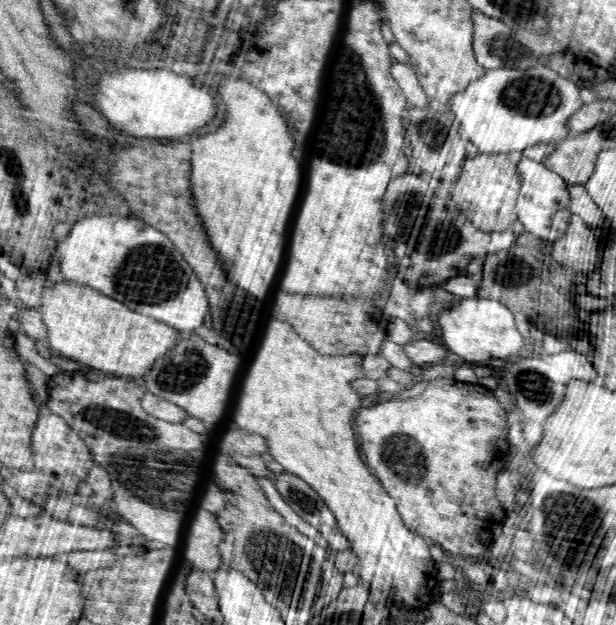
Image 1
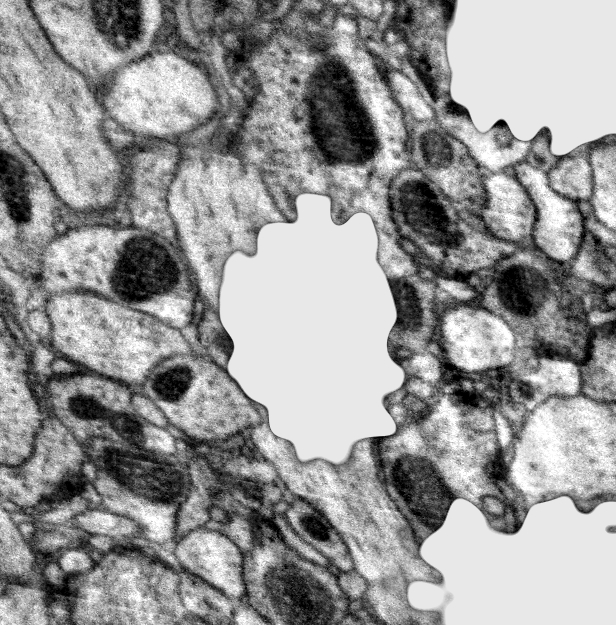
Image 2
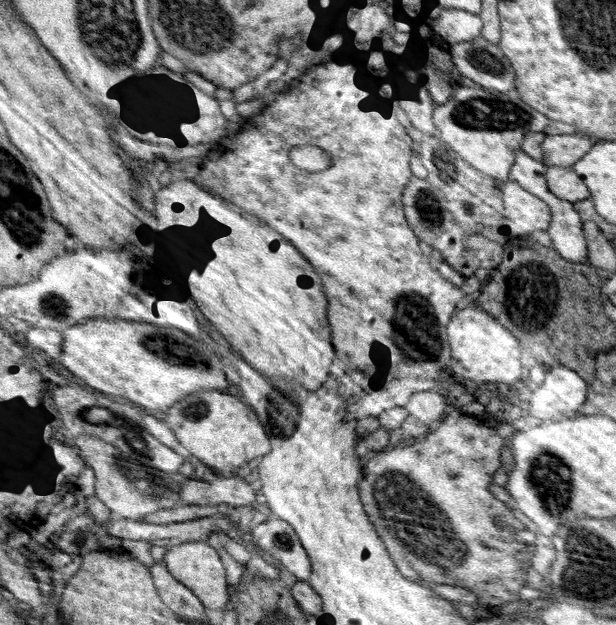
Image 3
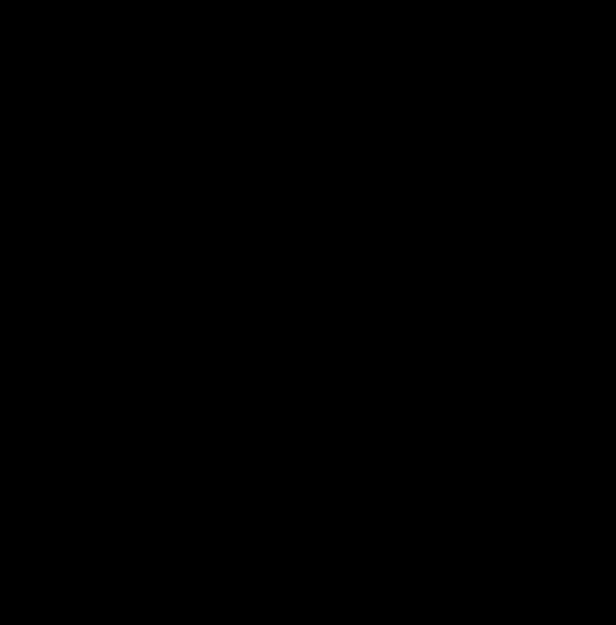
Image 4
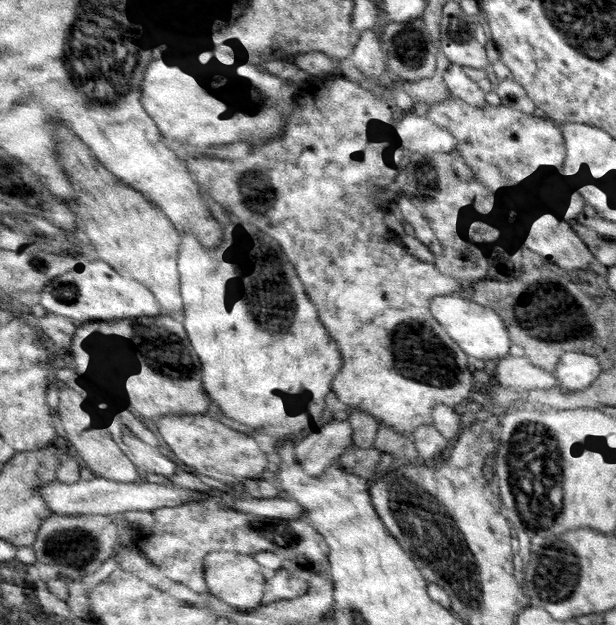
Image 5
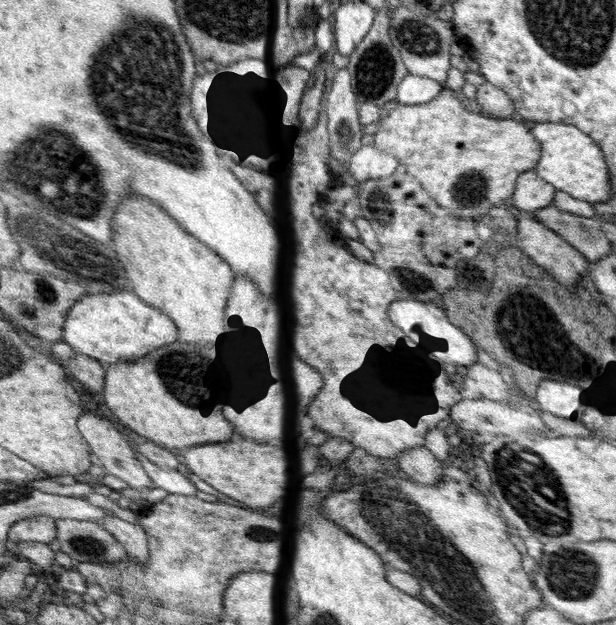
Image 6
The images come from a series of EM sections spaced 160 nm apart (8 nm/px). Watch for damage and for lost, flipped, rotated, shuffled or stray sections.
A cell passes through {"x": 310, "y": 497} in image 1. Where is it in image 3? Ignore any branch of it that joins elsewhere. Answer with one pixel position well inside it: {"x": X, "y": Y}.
{"x": 275, "y": 536}

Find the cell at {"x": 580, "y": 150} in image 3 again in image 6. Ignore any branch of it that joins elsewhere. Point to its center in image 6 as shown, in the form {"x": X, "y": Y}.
{"x": 472, "y": 160}

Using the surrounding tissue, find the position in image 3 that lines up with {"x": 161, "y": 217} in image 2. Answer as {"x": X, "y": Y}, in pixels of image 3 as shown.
{"x": 148, "y": 216}

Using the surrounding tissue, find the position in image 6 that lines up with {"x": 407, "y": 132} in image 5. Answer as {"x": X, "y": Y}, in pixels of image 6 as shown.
{"x": 371, "y": 148}

